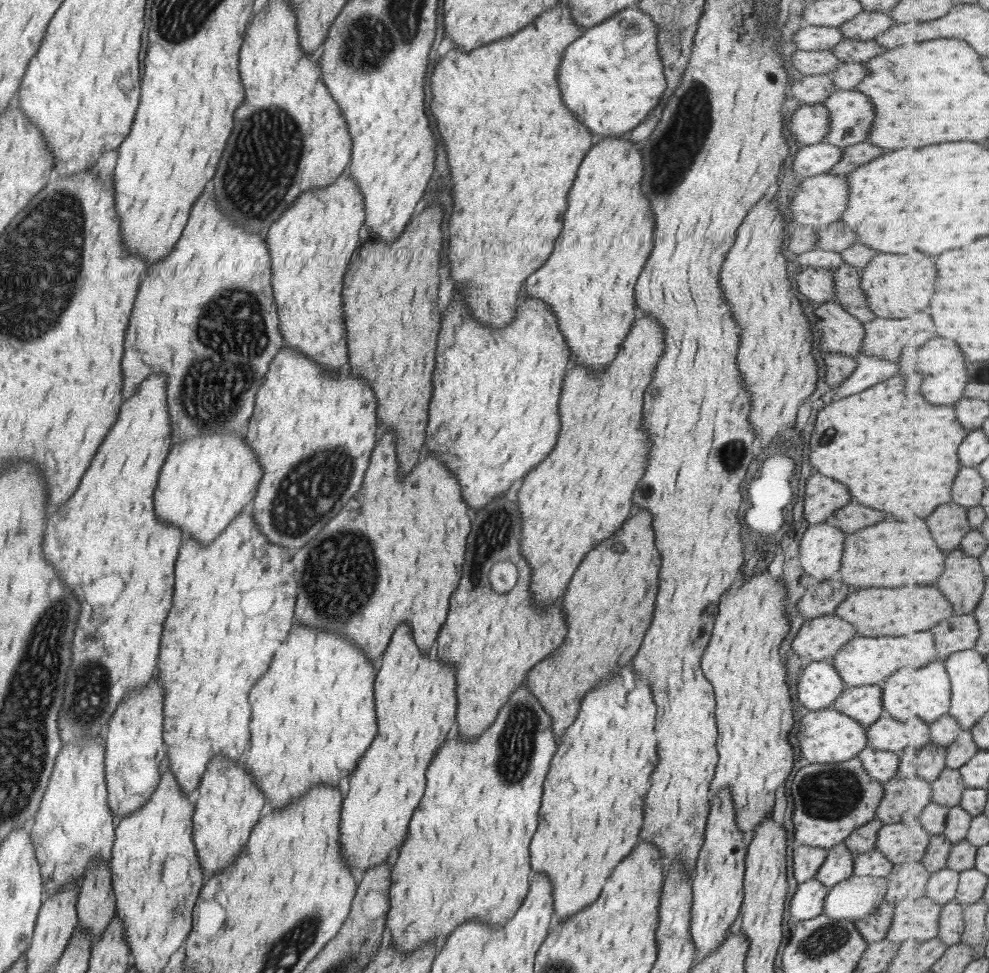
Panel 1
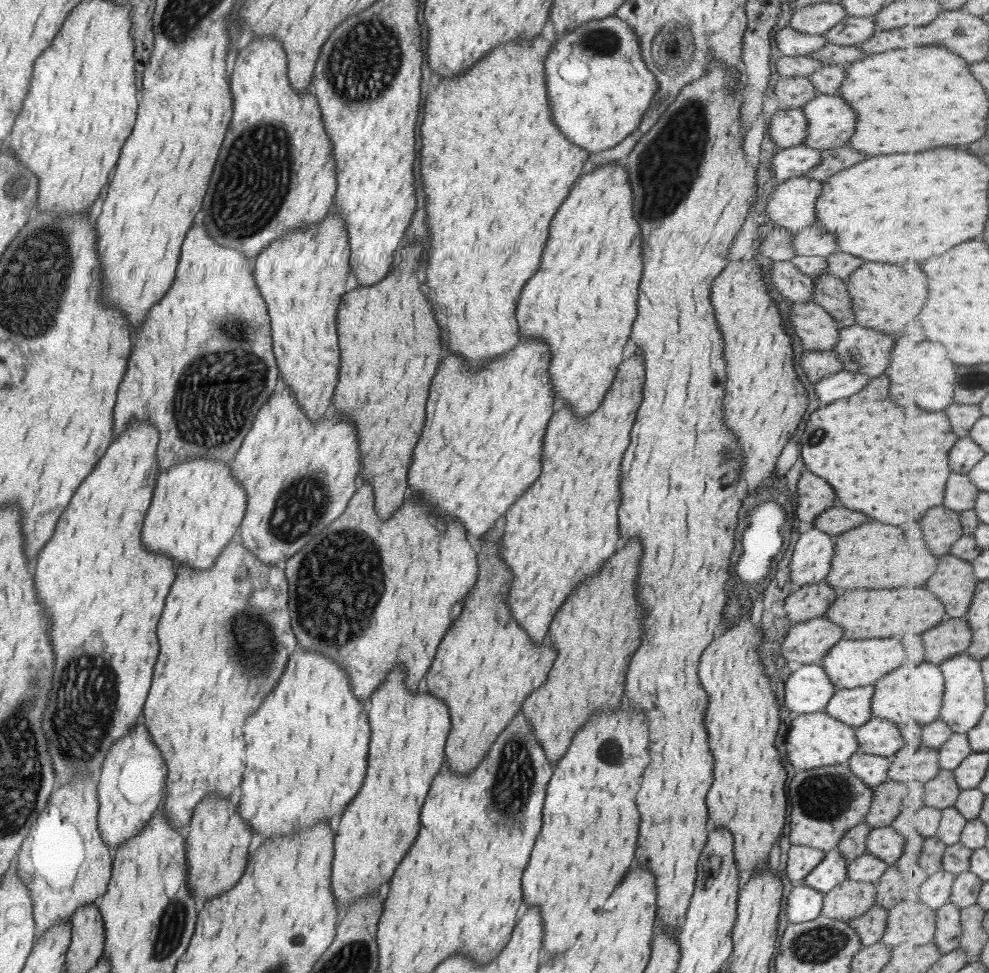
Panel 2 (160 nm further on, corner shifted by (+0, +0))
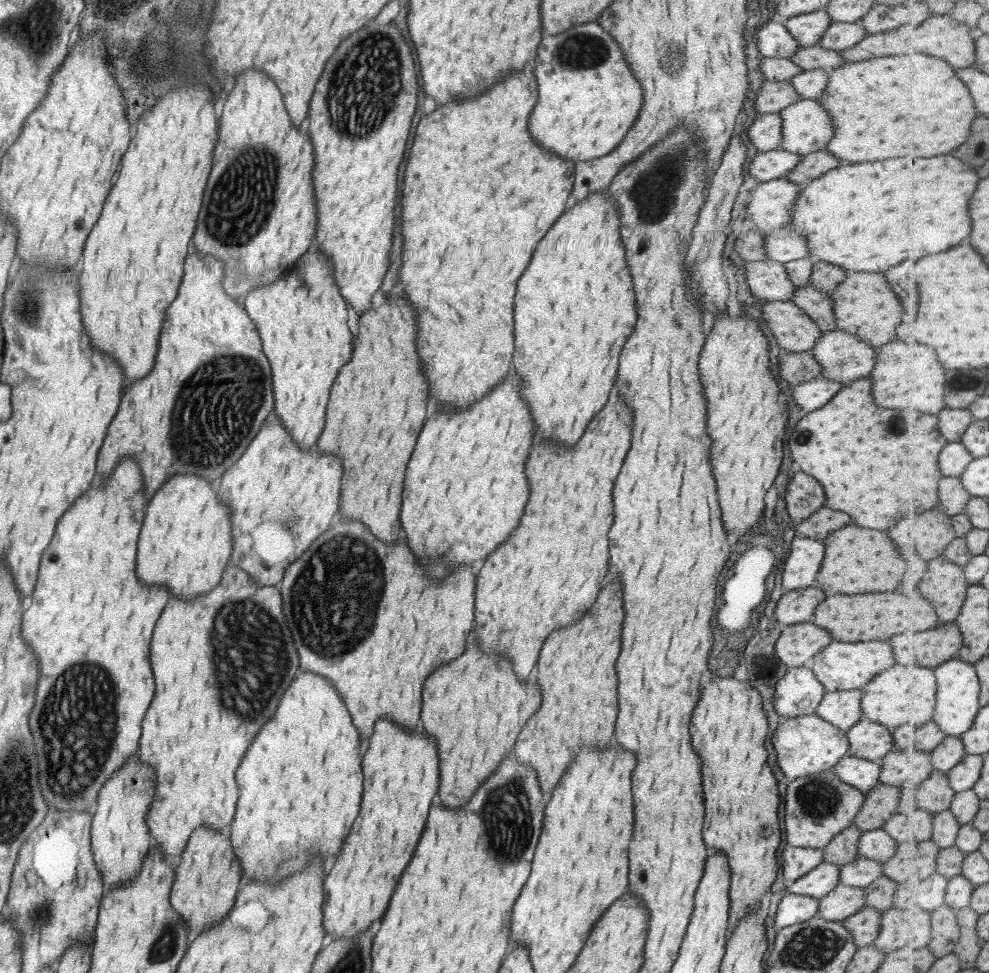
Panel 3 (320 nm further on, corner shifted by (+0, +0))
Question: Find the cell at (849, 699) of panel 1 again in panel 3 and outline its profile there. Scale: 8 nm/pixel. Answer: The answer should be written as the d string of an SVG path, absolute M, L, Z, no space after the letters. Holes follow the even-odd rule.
M861 689L825 692L814 710L819 718L846 731L863 718L860 709Z

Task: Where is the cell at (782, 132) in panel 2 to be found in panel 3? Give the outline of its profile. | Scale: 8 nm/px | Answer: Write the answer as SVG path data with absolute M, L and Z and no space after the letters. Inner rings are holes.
M780 113L757 114L754 121L746 128L746 137L749 144L758 151L779 149L781 144L781 117Z

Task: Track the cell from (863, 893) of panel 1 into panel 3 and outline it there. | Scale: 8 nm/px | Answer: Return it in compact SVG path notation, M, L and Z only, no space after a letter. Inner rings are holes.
M838 885L818 899L817 916L823 920L840 922L863 908L864 901L864 888Z

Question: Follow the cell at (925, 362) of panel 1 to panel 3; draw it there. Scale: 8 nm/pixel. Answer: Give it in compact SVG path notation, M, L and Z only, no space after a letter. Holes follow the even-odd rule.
M889 342L875 350L875 366L871 370L871 396L877 406L887 410L923 410L938 415L948 408L945 401L947 370L937 360L937 350L925 344Z

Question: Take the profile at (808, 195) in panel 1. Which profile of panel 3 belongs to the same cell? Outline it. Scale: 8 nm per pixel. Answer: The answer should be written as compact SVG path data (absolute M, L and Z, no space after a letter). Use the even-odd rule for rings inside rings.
M784 178L752 184L749 190L749 198L747 198L747 203L745 204L745 212L747 212L747 218L753 222L754 230L766 234L773 229L789 225L790 208L793 206L799 188L799 185Z

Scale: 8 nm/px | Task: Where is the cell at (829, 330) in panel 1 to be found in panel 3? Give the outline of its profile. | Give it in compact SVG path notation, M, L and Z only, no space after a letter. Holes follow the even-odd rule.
M790 300L763 303L761 320L781 352L809 351L824 335L815 323Z

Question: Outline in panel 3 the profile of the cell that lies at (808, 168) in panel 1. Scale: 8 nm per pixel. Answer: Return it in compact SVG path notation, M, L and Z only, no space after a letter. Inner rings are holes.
M781 149L758 151L747 166L747 174L750 180L754 179L759 183L779 179L787 174L801 157L802 155Z

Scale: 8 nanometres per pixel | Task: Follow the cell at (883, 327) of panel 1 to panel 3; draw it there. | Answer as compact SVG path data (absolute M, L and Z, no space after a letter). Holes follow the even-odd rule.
M827 331L809 352L821 367L821 376L833 382L861 379L873 368L873 350L841 331Z

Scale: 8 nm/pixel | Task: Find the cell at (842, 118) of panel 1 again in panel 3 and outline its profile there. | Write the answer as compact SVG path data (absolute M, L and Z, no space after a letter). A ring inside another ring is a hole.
M799 99L779 113L782 120L779 149L804 155L827 147L832 120L818 100Z

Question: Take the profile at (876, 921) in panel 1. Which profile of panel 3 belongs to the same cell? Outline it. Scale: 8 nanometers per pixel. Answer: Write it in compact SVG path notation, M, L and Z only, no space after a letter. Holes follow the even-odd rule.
M863 906L855 914L840 921L844 929L851 934L857 949L871 945L875 940L880 927L880 914L881 911Z

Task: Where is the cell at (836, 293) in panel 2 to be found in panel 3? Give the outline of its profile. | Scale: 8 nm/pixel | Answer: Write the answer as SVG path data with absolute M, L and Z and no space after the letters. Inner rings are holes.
M808 282L802 287L796 287L790 301L815 323L821 333L836 331L829 293L817 290Z

